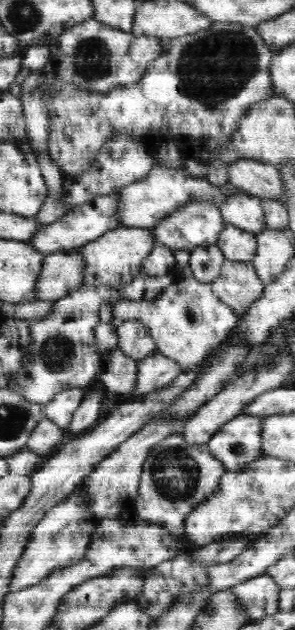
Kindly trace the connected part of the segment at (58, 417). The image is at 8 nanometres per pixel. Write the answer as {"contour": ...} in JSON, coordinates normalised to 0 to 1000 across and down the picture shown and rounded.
{"contour":[[[234,616],[193,624],[153,646],[156,663],[214,681],[231,678],[281,633],[285,622],[288,619],[275,616]]]}

